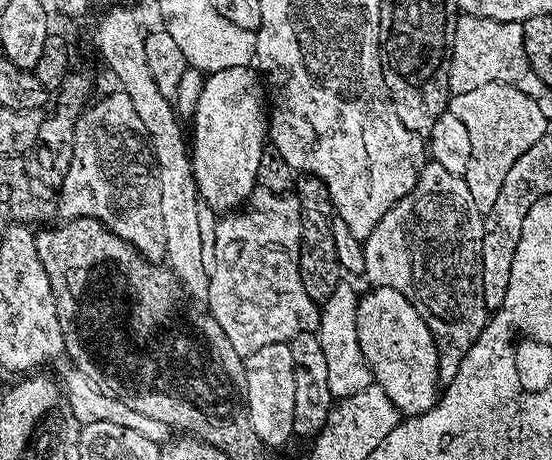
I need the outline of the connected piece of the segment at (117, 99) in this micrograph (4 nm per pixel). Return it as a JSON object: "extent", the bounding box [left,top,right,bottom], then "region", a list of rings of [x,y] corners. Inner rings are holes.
{"extent":[57,89,167,265],"region":[[[115,89],[112,95],[104,97],[100,103],[92,102],[85,111],[80,113],[76,121],[79,139],[73,135],[69,139],[69,154],[75,160],[75,167],[69,165],[71,179],[64,179],[67,191],[57,191],[57,215],[60,220],[96,219],[101,221],[121,241],[129,241],[133,249],[137,249],[152,263],[159,265],[167,258],[164,218],[161,217],[161,186],[158,185],[156,163],[151,143],[147,137],[129,94],[122,89]]]}

